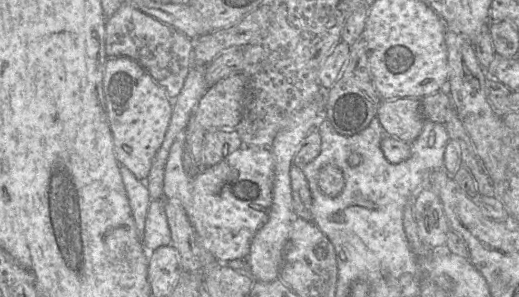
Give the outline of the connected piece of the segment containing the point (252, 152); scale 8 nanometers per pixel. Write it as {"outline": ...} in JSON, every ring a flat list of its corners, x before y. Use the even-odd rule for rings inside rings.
{"outline":[[180,133,170,148,165,165,163,180,163,198,176,199,184,208,197,238,220,262,246,259,251,242,257,231,268,219,272,205,274,158,269,146,247,145,237,149,221,162,206,167,200,174,189,176,183,168,185,149,184,133]]}

